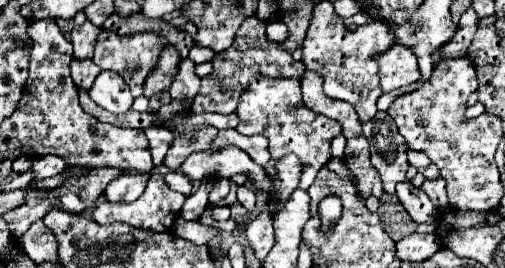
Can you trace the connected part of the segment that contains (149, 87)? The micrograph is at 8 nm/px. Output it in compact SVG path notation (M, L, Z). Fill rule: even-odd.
M164 45L158 65L152 69L150 77L146 79L144 85L144 95L150 99L152 95L160 91L168 91L176 73L178 73L178 63L180 63L180 53L174 45Z

